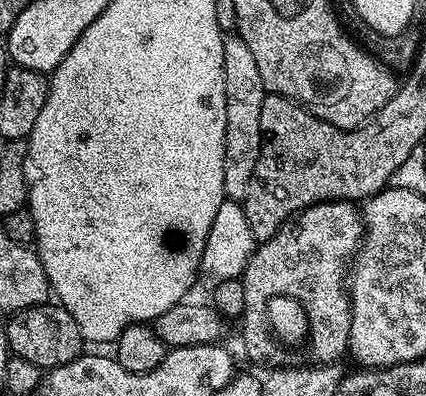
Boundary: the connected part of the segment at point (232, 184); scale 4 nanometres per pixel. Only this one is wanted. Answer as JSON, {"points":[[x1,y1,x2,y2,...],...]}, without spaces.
{"points":[[233,33,223,45,223,81,227,97,227,141,223,157,223,185,230,200,243,201,255,173,255,161,261,152,261,110,267,94,263,77,259,77,259,65,251,57,251,49,242,41,240,35]]}

